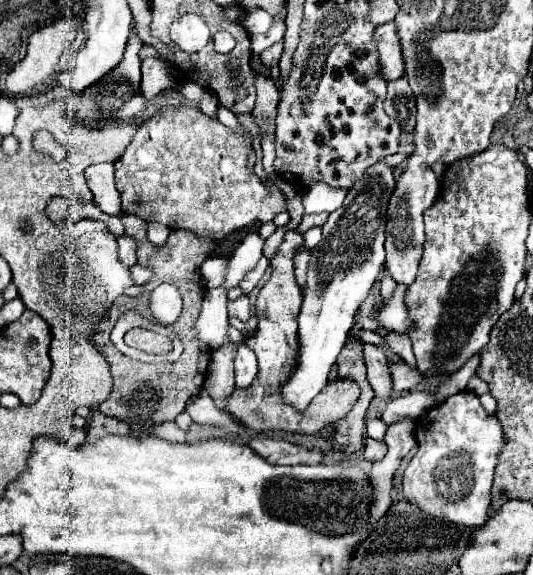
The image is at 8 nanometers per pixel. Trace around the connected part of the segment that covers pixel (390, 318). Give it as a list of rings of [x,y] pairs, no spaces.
[[[398,286],[392,300],[384,302],[376,314],[378,322],[388,330],[388,332],[408,332],[408,314],[406,314],[406,304],[404,304],[404,292],[406,286]]]

